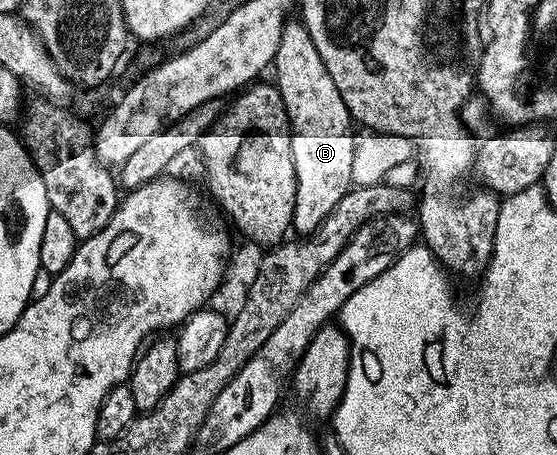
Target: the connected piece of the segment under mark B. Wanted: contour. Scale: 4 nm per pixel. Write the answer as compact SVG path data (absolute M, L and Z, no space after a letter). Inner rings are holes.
M288 21L283 25L281 45L275 54L273 64L273 82L281 93L281 101L285 101L287 115L291 119L291 144L293 145L293 169L297 169L297 197L293 213L293 231L296 236L306 237L313 234L325 221L325 217L345 197L353 184L353 155L356 136L351 136L353 120L345 101L341 101L341 93L337 85L333 85L333 77L329 77L329 69L325 69L325 61L321 61L321 53L317 53L317 45L303 28L302 22Z

